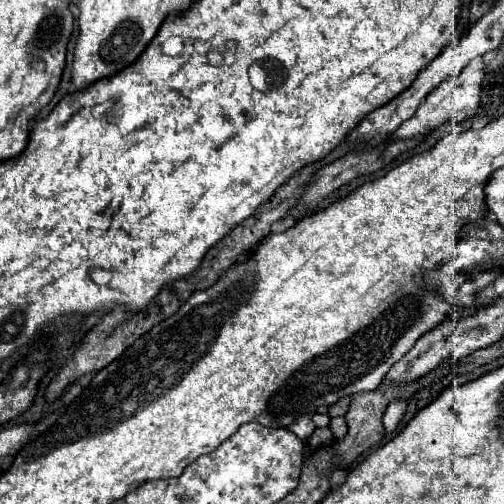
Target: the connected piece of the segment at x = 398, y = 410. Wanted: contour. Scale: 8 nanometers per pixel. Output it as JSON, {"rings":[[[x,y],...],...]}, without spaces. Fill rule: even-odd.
{"rings":[[[395,401],[393,405],[387,407],[387,413],[383,415],[383,427],[387,433],[395,431],[395,427],[401,421],[401,415],[405,413],[405,407],[407,407],[407,401]]]}

